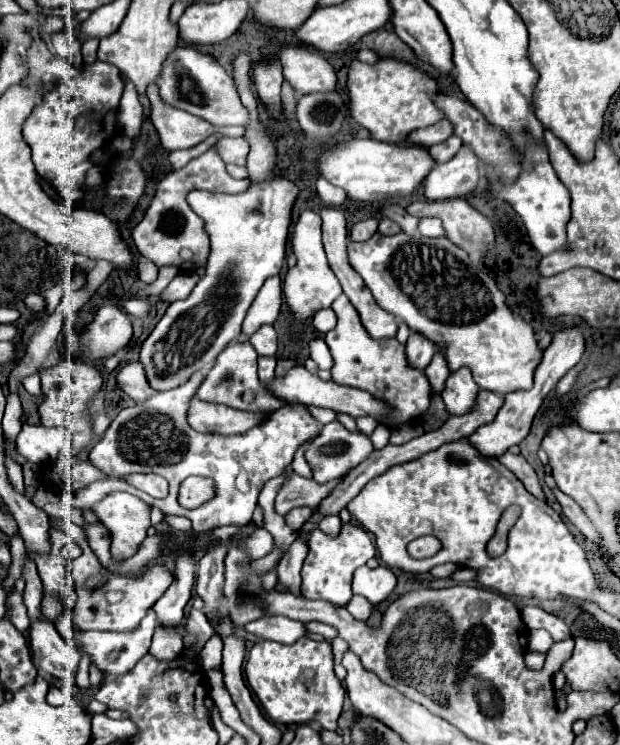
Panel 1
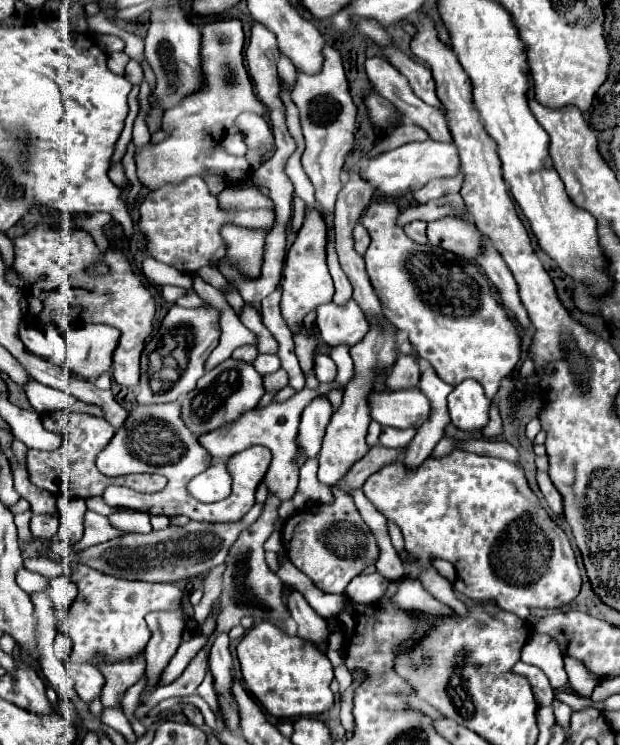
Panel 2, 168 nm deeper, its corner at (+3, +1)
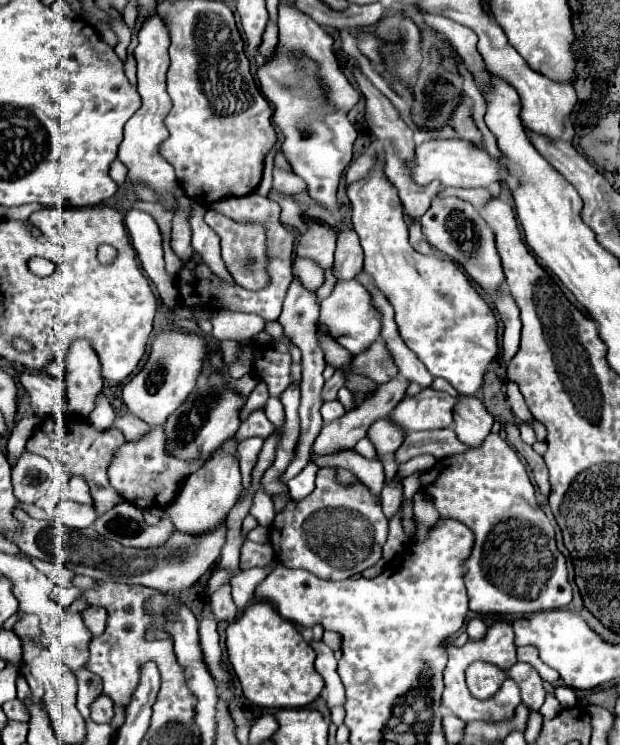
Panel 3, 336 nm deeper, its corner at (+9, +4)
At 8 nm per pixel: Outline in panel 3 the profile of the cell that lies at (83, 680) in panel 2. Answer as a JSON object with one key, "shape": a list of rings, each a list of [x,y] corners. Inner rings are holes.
{"shape":[[[99,694],[91,708],[91,720],[95,722],[109,722],[113,718],[113,700],[107,694]]]}

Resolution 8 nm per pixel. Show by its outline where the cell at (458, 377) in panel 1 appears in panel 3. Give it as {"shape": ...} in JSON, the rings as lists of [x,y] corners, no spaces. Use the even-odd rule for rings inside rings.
{"shape":[[[459,396],[457,404],[453,408],[453,430],[461,442],[465,442],[471,448],[481,446],[481,442],[487,438],[493,416],[487,412],[485,404],[475,396]]]}

